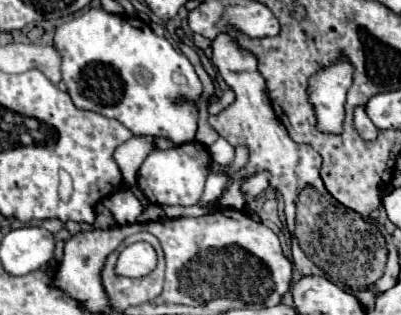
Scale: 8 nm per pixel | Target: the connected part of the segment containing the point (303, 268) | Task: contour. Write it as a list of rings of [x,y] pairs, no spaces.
[[[293,240],[293,244],[291,244],[291,248],[293,248],[293,266],[295,266],[295,270],[299,272],[299,274],[323,274],[323,270],[319,270],[305,254],[303,254],[303,250],[299,248],[299,244]]]

